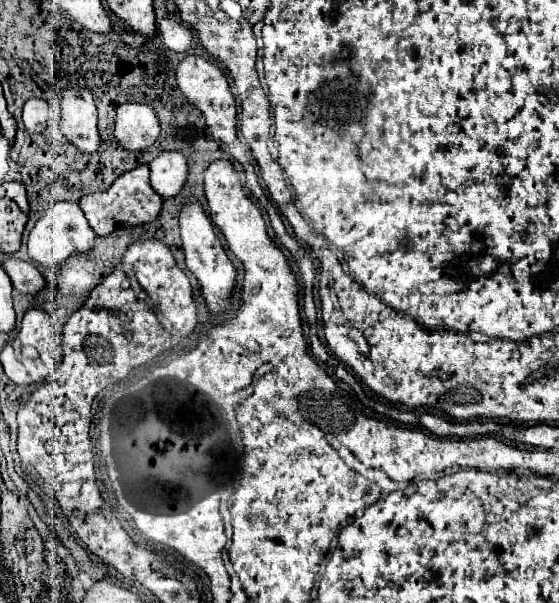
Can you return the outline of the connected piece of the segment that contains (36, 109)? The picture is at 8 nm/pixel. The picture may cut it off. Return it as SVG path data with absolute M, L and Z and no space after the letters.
M30 98L24 104L22 120L30 134L40 134L48 124L48 102L42 98Z

